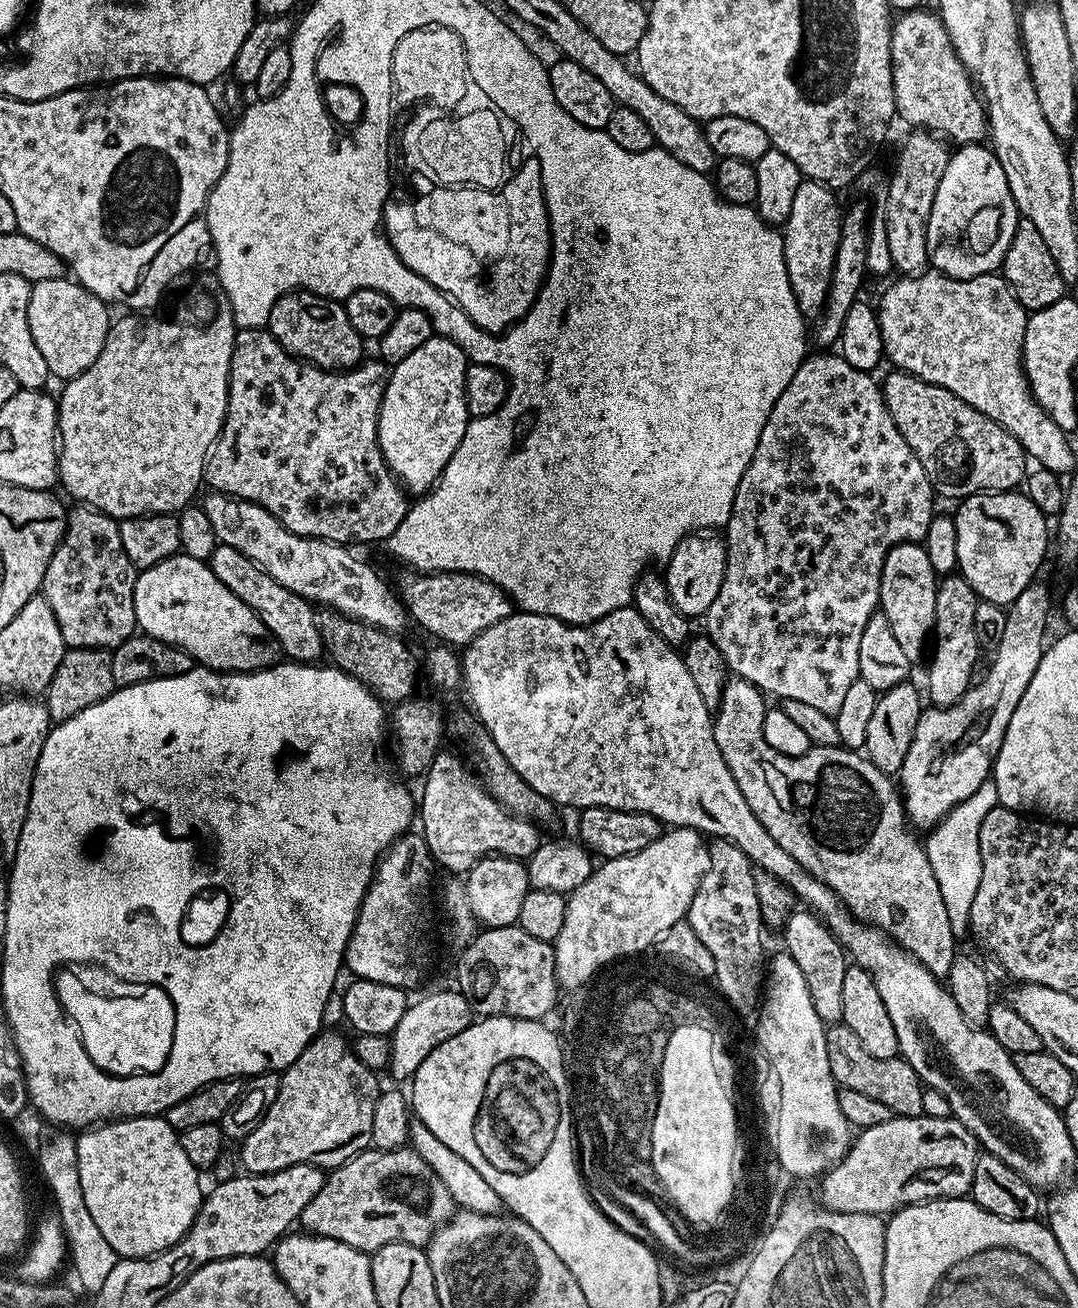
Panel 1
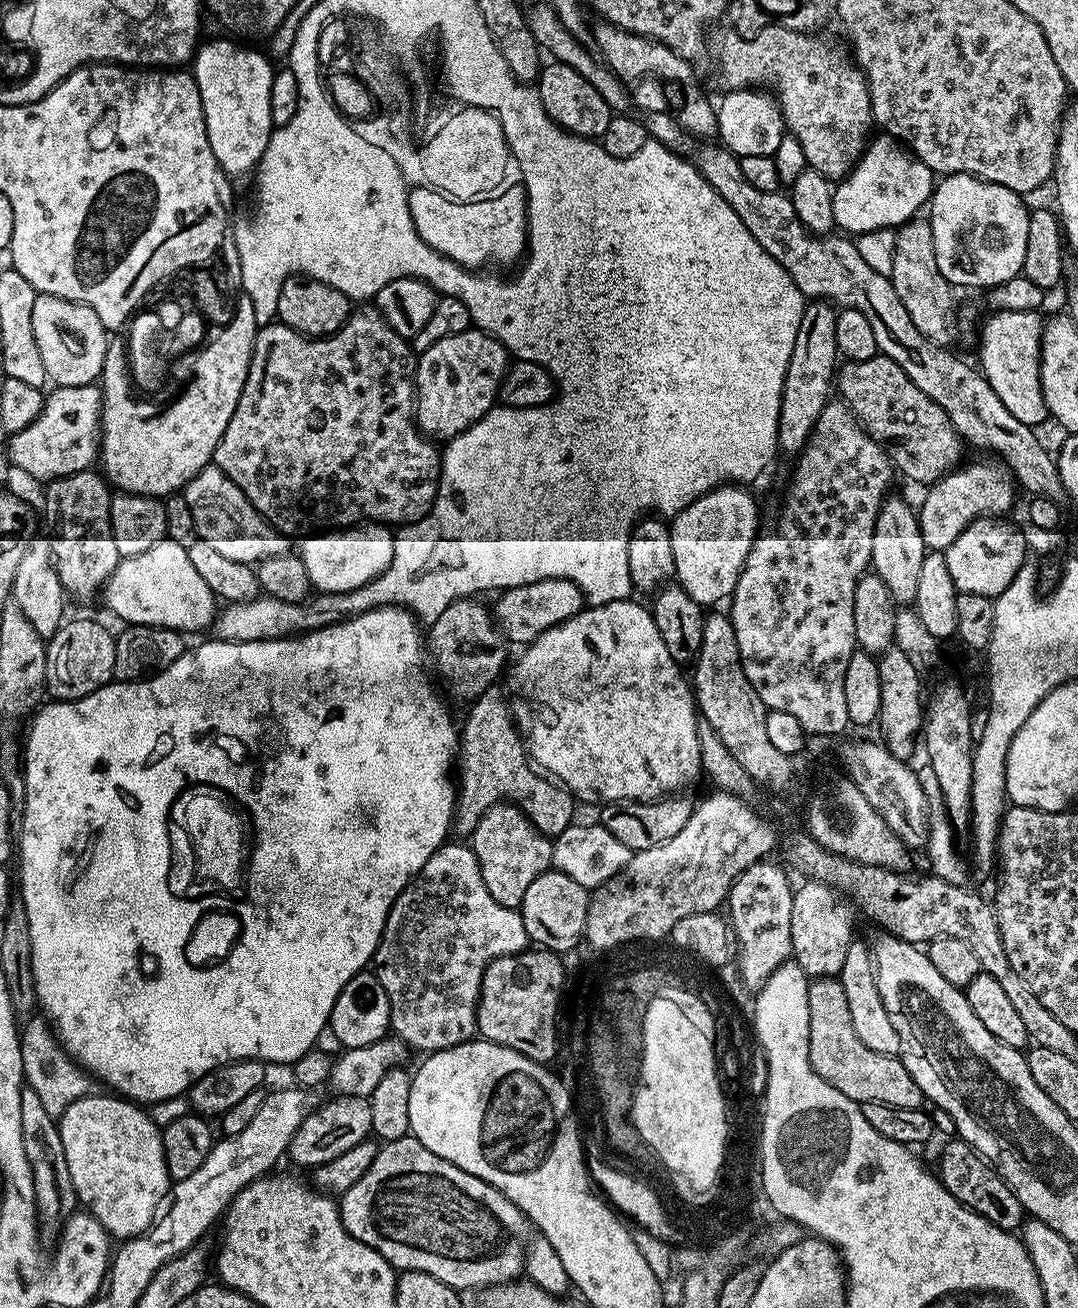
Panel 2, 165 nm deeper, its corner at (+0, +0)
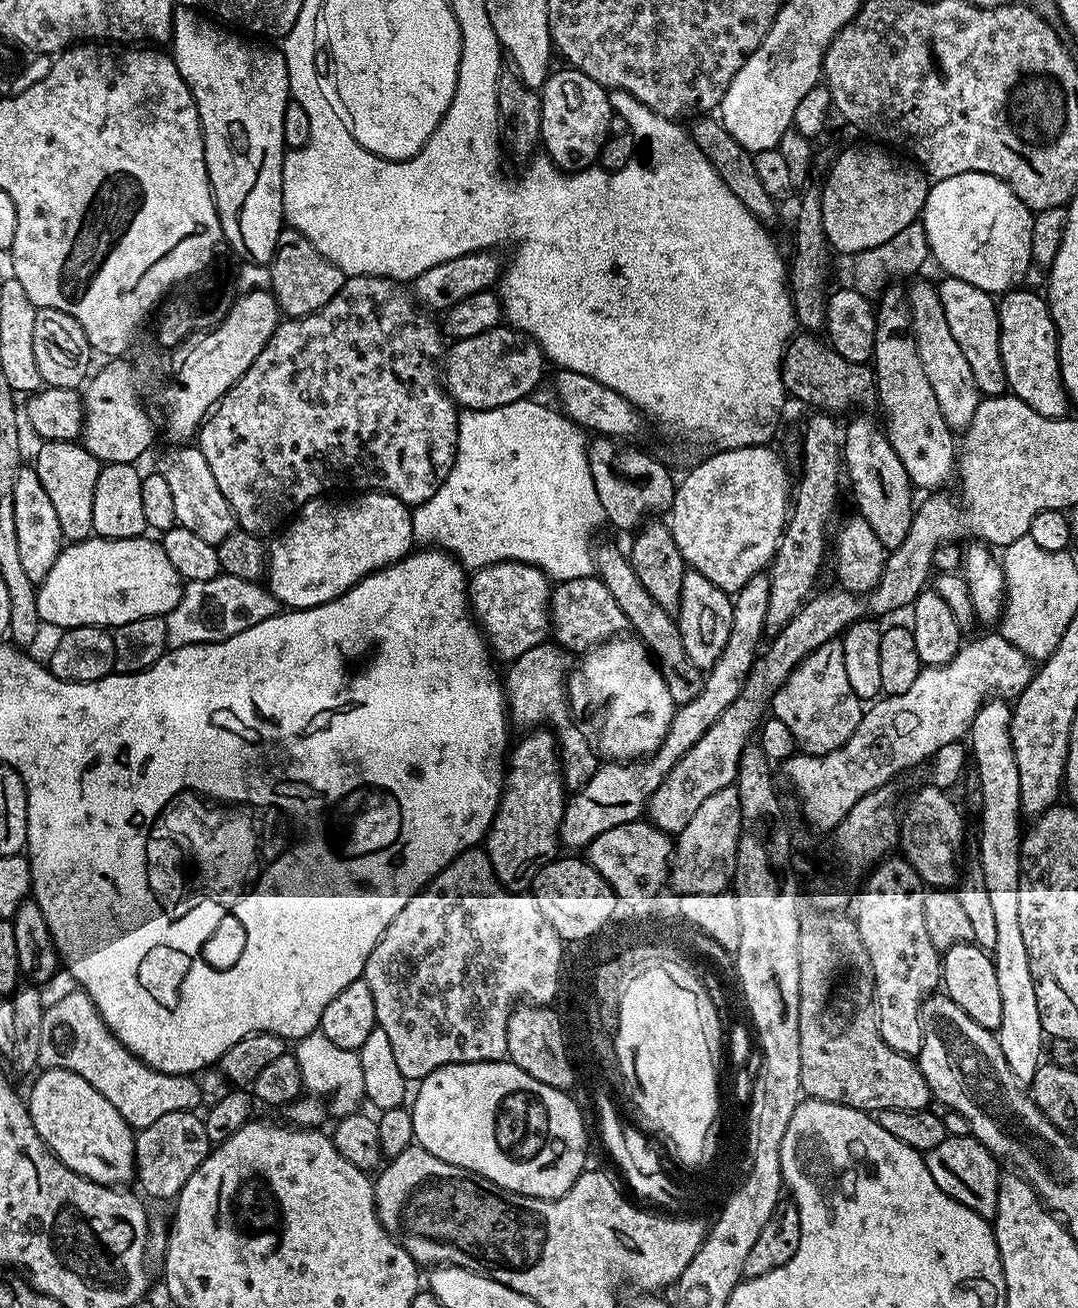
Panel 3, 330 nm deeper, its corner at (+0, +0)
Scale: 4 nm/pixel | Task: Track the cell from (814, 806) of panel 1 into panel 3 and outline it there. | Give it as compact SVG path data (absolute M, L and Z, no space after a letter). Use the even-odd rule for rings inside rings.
M691 570L685 571L678 609L678 623L682 634L682 646L686 646L688 660L701 670L715 668L720 655L726 649L732 624L733 597L722 591L710 578Z

